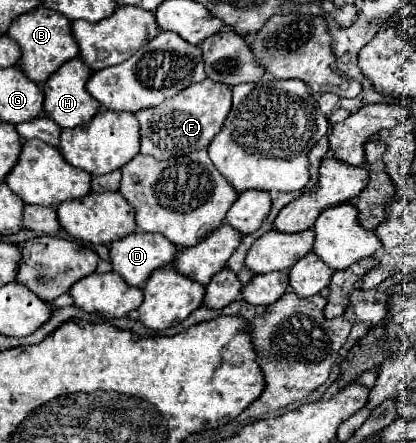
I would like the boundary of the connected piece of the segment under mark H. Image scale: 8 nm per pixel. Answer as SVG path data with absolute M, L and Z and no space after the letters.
M71 59L65 65L61 65L43 85L45 93L45 103L43 103L43 113L49 115L61 129L71 129L83 123L89 123L91 117L99 111L99 103L85 91L85 83L91 77L91 69L79 59Z

